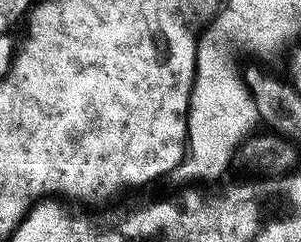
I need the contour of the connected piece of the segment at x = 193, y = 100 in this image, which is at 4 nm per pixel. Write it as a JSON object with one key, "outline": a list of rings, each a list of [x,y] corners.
{"outline":[[[214,43],[197,44],[194,62],[194,84],[190,94],[190,108],[186,114],[186,142],[188,150],[176,168],[176,175],[186,181],[198,177],[218,177],[225,173],[226,166],[235,162],[238,149],[246,136],[259,126],[258,110],[252,101],[243,76],[234,72],[234,67],[222,56]]]}

